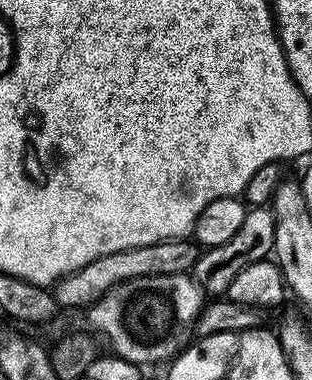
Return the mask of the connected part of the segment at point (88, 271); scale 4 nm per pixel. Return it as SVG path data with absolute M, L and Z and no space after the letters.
M190 239L161 241L155 245L116 251L112 255L104 255L100 259L80 267L76 272L68 274L67 277L63 277L53 286L54 300L61 308L63 305L66 309L82 309L85 305L93 307L113 285L152 275L189 274L193 270L194 264L198 262L199 252L199 246Z

